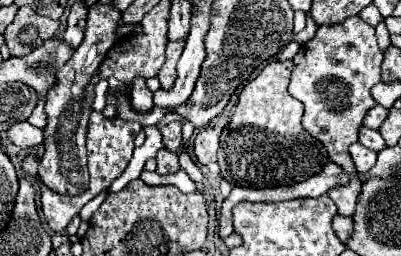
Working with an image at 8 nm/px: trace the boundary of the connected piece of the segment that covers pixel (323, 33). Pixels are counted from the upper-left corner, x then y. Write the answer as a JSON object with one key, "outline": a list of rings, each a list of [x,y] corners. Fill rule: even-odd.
{"outline":[[[351,16],[341,24],[321,26],[313,40],[303,44],[293,58],[293,72],[289,82],[289,94],[303,102],[303,128],[317,138],[329,152],[329,160],[349,172],[349,184],[331,188],[327,194],[335,202],[341,216],[355,212],[357,196],[361,192],[361,180],[357,180],[355,164],[349,156],[349,146],[357,142],[359,126],[369,108],[375,106],[371,88],[381,80],[383,54],[377,46],[375,28],[365,24],[359,16]]]}

